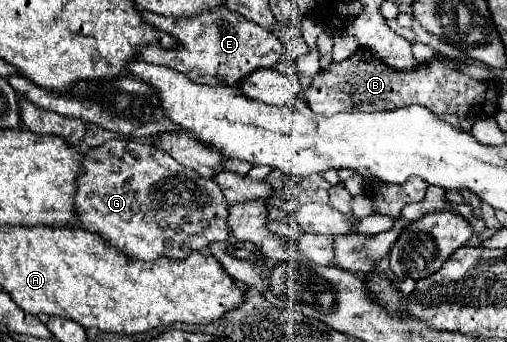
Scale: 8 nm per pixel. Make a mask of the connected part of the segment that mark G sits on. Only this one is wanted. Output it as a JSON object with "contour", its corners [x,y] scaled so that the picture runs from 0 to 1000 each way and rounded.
{"contour":[[[223,406],[211,424],[168,447],[148,582],[160,664],[195,681],[223,722],[239,728],[262,757],[306,763],[310,751],[333,751],[357,763],[381,734],[404,734],[416,711],[444,705],[452,681],[452,594],[440,576],[436,547],[420,523],[393,518],[393,506],[353,482],[333,447],[298,418]]]}

